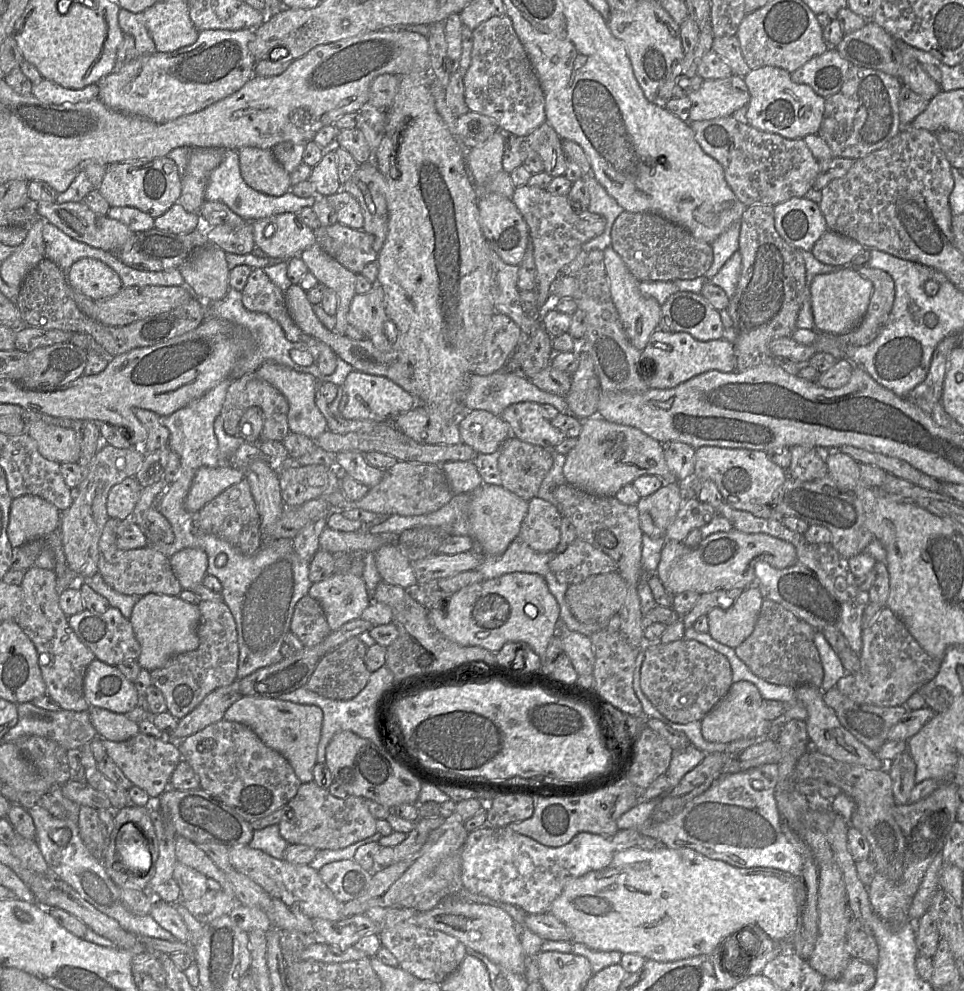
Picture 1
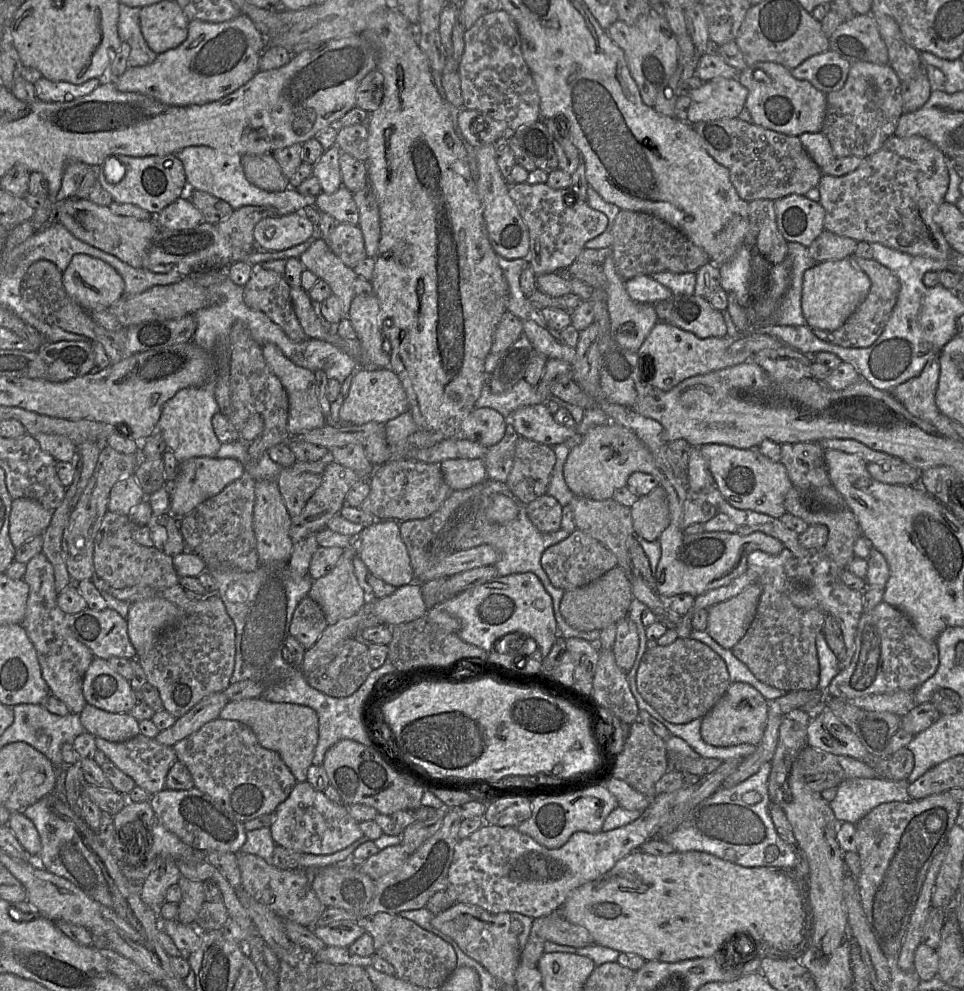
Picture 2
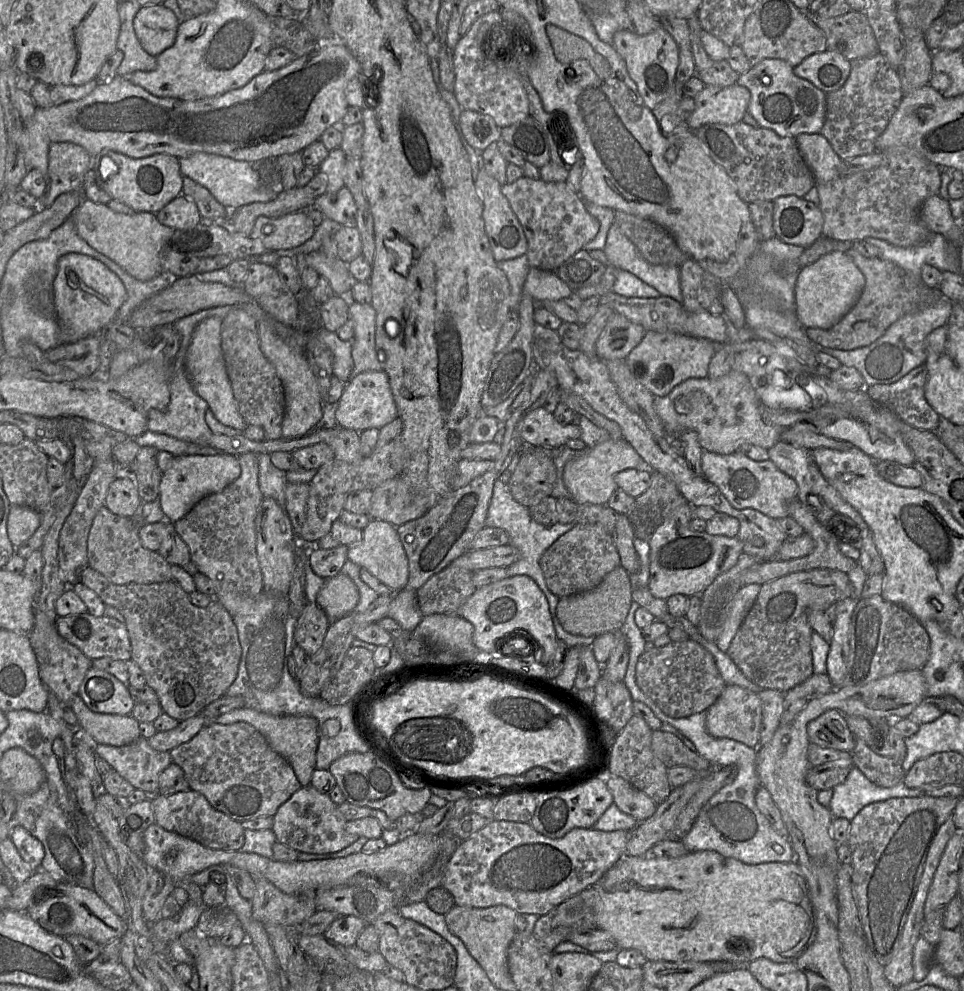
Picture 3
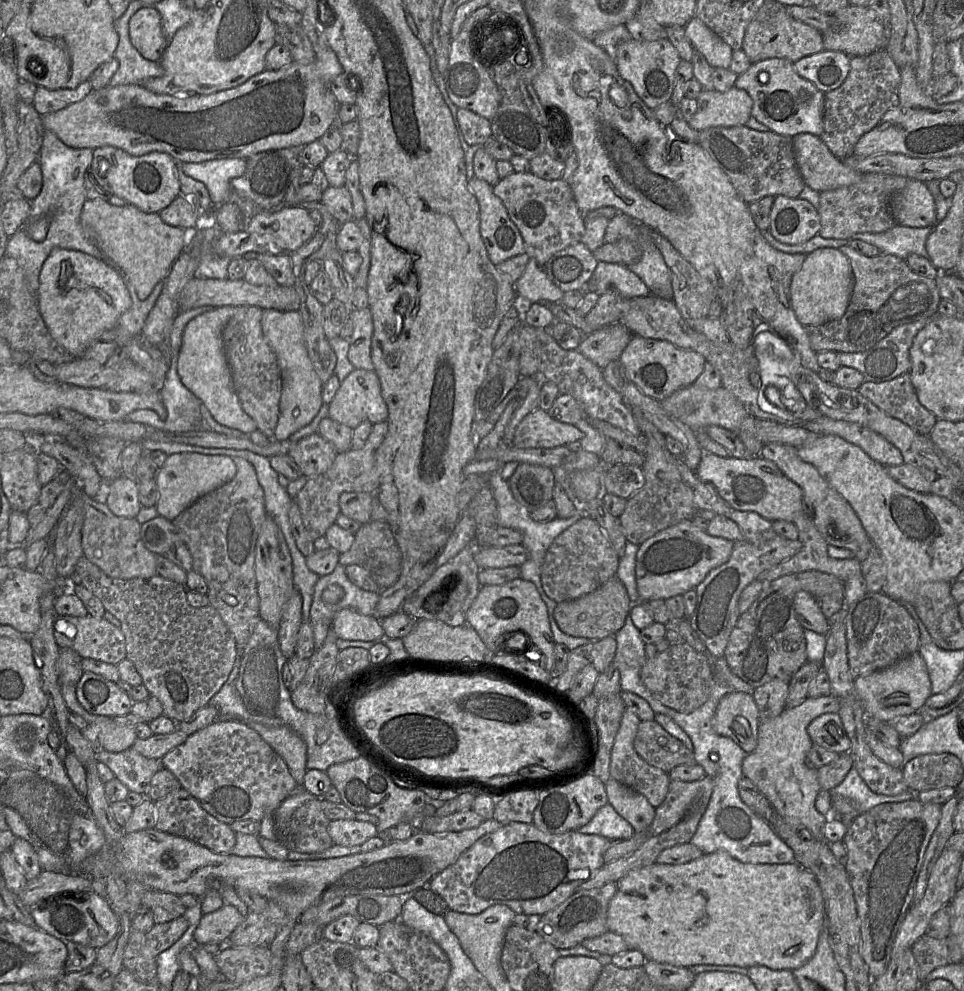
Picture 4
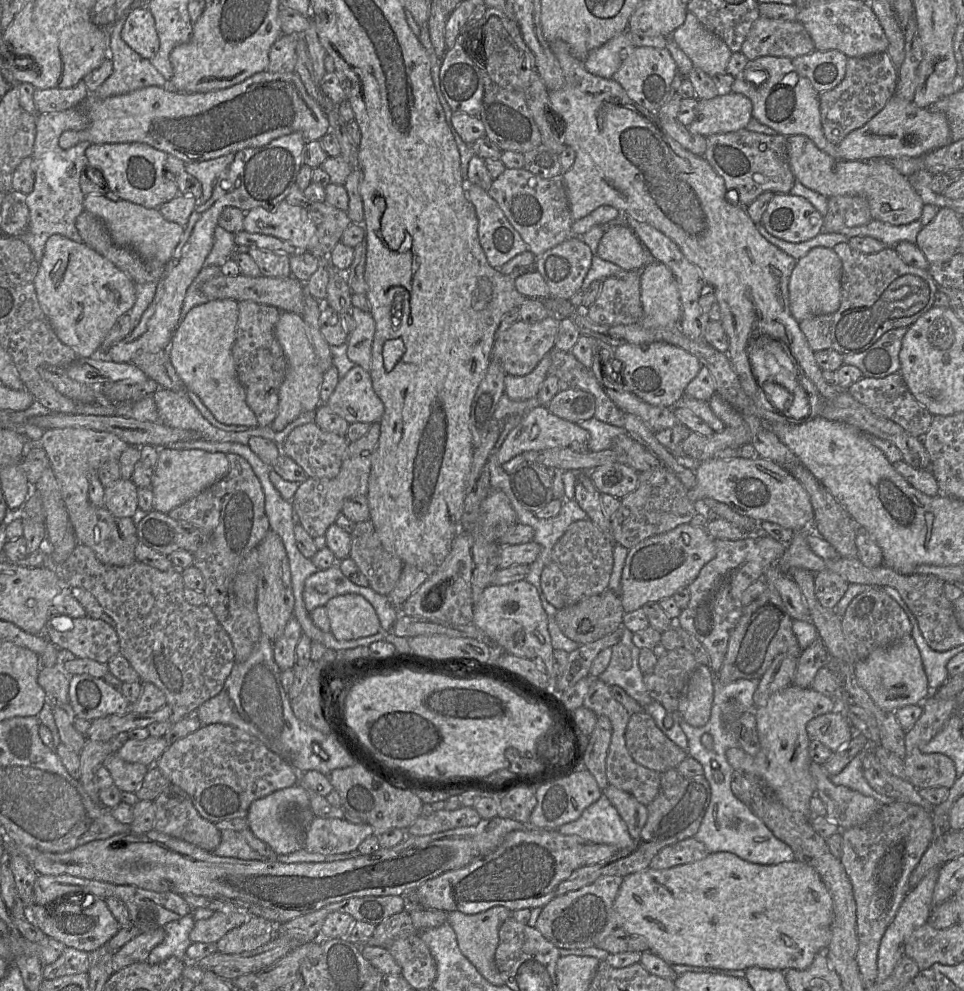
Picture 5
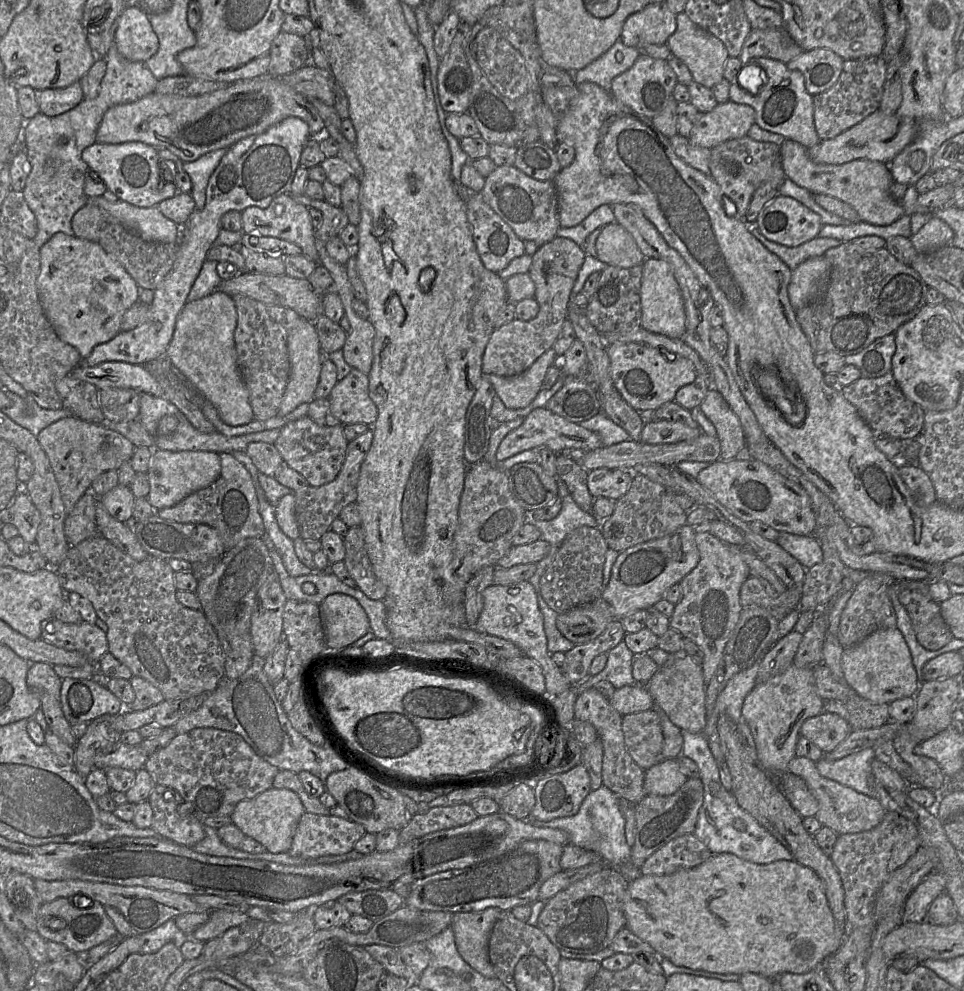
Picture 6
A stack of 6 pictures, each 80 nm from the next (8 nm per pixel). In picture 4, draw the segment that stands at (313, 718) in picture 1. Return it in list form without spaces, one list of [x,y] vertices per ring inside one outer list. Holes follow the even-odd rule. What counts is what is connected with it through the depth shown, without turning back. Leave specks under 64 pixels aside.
[[[246,723],[278,753],[298,785],[302,785],[307,772],[307,745],[303,738],[286,726],[272,727],[259,723]]]

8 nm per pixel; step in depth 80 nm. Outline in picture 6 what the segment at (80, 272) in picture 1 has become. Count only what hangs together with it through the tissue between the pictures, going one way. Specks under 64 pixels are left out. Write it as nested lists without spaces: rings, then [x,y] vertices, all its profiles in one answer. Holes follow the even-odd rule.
[[[58,232],[40,247],[40,270],[36,287],[43,312],[64,343],[73,346],[81,358],[93,348],[113,338],[119,331],[124,313],[139,300],[139,287],[123,266],[97,243]]]

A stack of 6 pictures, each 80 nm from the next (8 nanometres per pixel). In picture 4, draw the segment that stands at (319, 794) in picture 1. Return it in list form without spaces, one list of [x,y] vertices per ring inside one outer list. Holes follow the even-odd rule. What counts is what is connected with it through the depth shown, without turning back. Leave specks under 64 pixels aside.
[[[306,790],[291,793],[274,812],[273,818],[280,840],[290,851],[316,853],[334,845],[328,832],[330,819],[323,812],[321,798]]]

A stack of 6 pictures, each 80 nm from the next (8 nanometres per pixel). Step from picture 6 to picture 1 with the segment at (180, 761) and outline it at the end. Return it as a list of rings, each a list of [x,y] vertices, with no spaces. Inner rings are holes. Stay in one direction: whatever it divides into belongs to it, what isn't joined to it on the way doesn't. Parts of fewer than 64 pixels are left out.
[[[221,719],[177,743],[182,760],[187,761],[199,776],[200,788],[232,807],[248,822],[281,809],[297,793],[302,784],[288,760],[278,751],[265,745],[248,726]]]

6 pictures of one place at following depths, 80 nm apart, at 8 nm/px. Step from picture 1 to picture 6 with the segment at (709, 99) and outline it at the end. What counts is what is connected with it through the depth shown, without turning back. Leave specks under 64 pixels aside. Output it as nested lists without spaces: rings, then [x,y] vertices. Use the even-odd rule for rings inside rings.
[[[731,100],[718,103],[712,111],[701,113],[688,138],[695,146],[712,149],[727,140],[748,136],[755,118],[754,108],[747,104]]]

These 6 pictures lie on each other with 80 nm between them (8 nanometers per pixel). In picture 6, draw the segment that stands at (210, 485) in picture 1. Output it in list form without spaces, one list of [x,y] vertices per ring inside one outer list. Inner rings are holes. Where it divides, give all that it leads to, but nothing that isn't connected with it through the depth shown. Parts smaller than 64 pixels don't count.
[[[156,449],[151,456],[147,476],[150,491],[147,496],[155,510],[170,508],[192,493],[208,487],[216,481],[221,472],[220,454],[209,451],[169,451]]]

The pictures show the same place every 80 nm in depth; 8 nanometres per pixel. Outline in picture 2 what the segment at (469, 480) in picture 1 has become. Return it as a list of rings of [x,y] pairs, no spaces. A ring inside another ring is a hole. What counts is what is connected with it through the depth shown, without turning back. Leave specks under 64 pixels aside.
[[[447,459],[439,468],[451,491],[465,490],[487,479],[482,459]]]

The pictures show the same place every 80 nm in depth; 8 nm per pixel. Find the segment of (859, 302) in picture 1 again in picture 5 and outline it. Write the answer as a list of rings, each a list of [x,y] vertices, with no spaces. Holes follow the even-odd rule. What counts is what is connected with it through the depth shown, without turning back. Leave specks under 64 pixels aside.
[[[817,247],[797,261],[788,291],[792,316],[800,323],[820,315],[836,312],[841,304],[842,261],[834,249]]]

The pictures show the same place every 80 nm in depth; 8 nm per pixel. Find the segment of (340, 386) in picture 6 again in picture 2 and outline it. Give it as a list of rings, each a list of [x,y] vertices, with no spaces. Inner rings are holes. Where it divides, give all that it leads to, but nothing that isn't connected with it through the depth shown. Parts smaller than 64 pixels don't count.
[[[360,367],[352,376],[348,393],[339,411],[339,421],[362,425],[369,422],[385,424],[409,410],[408,400],[397,375],[389,368]]]

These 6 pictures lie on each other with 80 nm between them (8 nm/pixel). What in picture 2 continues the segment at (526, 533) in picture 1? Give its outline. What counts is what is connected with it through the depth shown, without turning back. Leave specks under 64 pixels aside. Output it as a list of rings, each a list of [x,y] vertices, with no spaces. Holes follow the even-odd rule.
[[[544,494],[525,506],[532,524],[542,533],[553,533],[561,529],[562,506]]]

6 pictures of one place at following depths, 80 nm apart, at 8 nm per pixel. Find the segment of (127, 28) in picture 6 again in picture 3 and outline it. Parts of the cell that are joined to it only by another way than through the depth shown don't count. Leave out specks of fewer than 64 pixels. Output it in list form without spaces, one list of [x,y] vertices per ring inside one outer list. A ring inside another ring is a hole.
[[[163,4],[142,6],[133,20],[142,48],[154,57],[174,44],[179,24],[174,12]]]

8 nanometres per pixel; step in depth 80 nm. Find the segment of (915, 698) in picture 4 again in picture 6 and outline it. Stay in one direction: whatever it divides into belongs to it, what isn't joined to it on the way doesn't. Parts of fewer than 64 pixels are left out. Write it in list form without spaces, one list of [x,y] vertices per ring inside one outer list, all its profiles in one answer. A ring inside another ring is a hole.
[[[897,628],[878,630],[860,643],[844,648],[841,667],[844,682],[859,696],[875,704],[915,697],[922,682],[907,643]]]

